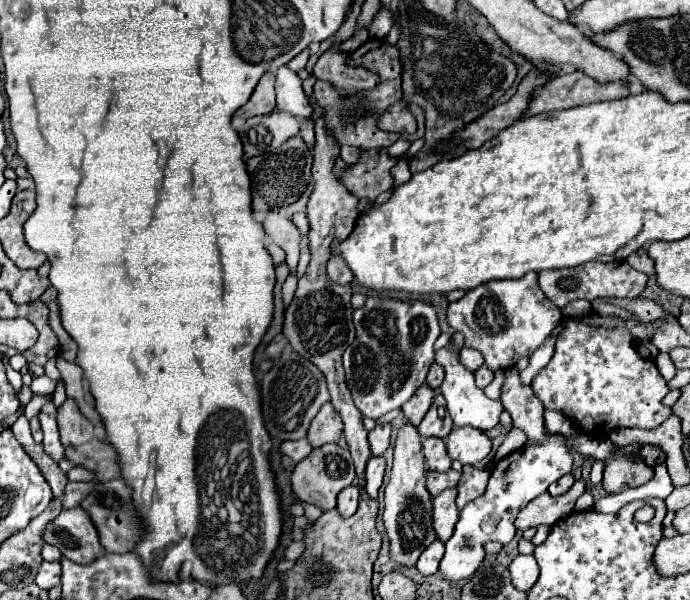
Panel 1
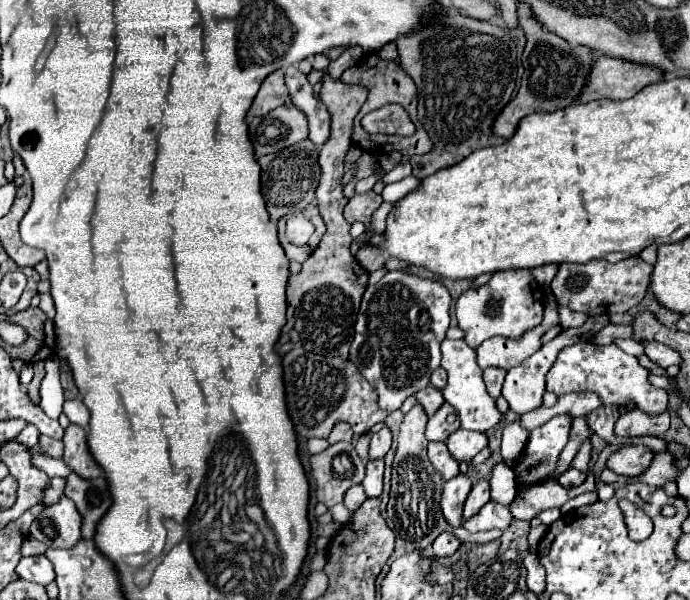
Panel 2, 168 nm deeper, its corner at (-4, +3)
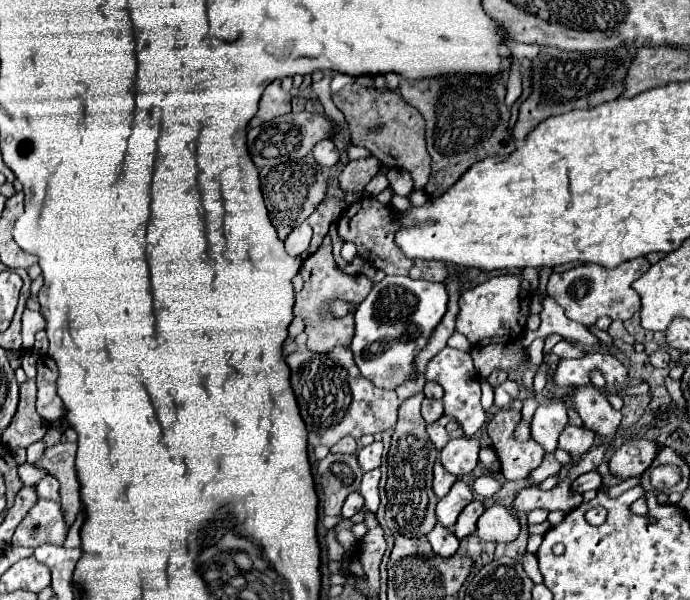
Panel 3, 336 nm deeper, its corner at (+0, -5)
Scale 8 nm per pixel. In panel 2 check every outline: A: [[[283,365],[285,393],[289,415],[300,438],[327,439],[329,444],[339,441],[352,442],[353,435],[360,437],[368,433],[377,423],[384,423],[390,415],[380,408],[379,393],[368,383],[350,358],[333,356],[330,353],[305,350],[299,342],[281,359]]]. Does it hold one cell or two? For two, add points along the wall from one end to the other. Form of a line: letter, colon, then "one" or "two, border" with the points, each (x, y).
A: two, border (354, 434), (347, 422), (339, 421), (331, 429), (327, 438)

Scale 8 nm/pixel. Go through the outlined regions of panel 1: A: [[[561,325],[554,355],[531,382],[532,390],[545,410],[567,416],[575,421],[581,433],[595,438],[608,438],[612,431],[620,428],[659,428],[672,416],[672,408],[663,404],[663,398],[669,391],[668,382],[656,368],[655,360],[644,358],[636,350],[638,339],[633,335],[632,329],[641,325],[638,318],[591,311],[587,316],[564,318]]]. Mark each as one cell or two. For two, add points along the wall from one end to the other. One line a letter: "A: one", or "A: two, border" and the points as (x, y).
A: one

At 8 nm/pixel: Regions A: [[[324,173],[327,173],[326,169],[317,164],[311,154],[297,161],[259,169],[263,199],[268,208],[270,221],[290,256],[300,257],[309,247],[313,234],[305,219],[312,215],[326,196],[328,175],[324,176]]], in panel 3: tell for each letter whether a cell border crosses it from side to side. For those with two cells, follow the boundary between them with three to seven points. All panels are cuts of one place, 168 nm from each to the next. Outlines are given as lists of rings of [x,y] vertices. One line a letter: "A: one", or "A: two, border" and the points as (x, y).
A: two, border (304, 222), (298, 224), (285, 237), (285, 240)

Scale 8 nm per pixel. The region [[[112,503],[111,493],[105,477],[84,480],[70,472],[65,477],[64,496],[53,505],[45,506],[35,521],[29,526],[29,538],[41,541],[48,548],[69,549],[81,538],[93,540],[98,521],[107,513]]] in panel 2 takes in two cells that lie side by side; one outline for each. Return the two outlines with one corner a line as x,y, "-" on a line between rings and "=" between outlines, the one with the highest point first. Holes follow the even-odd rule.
70,472
65,477
64,496
72,500
80,515
81,538
93,540
98,521
107,513
112,503
105,477
84,480
76,473
=
60,497
53,505
45,506
29,526
29,538
41,541
48,548
69,549
81,541
82,521
75,504

